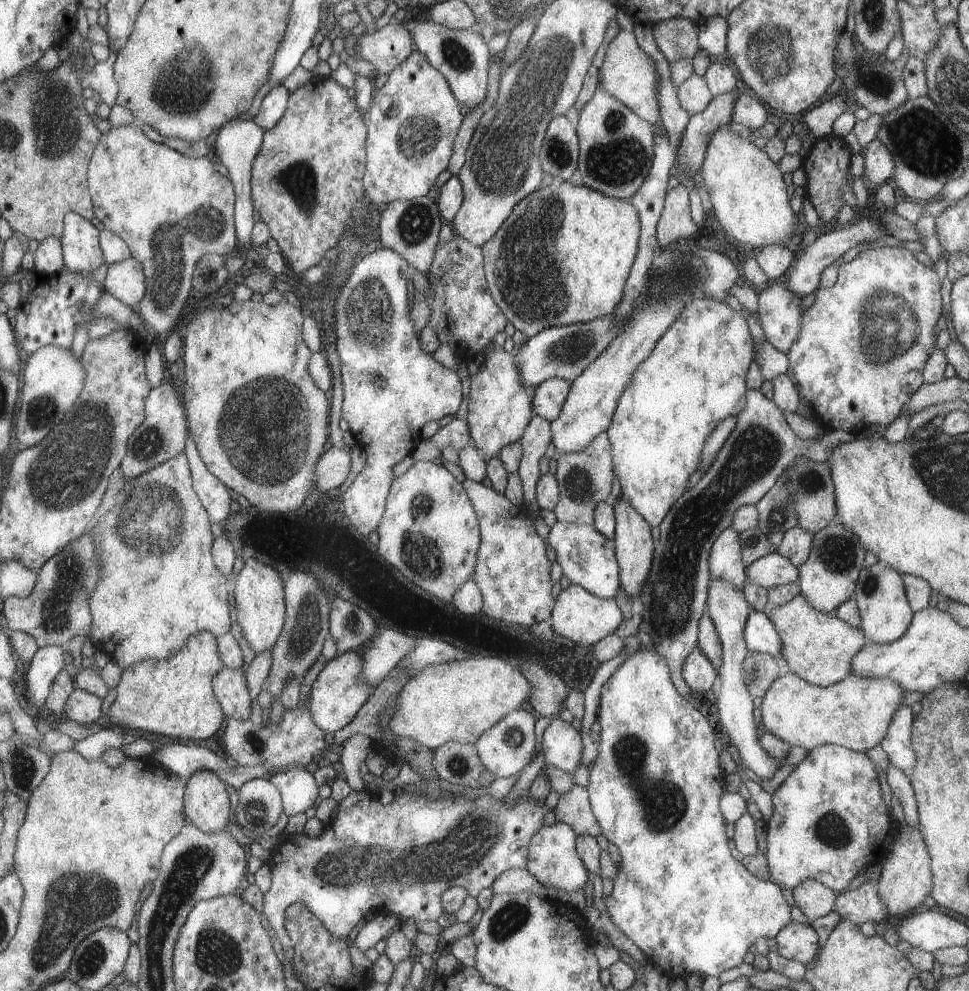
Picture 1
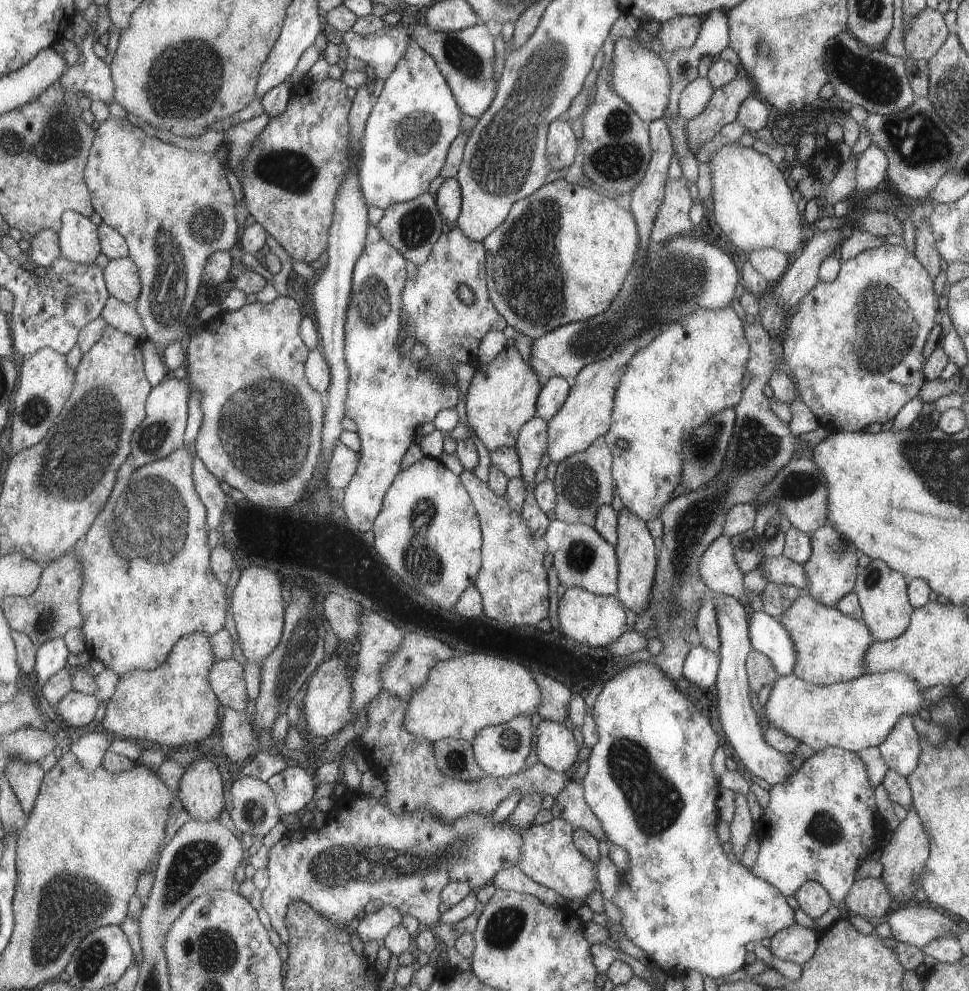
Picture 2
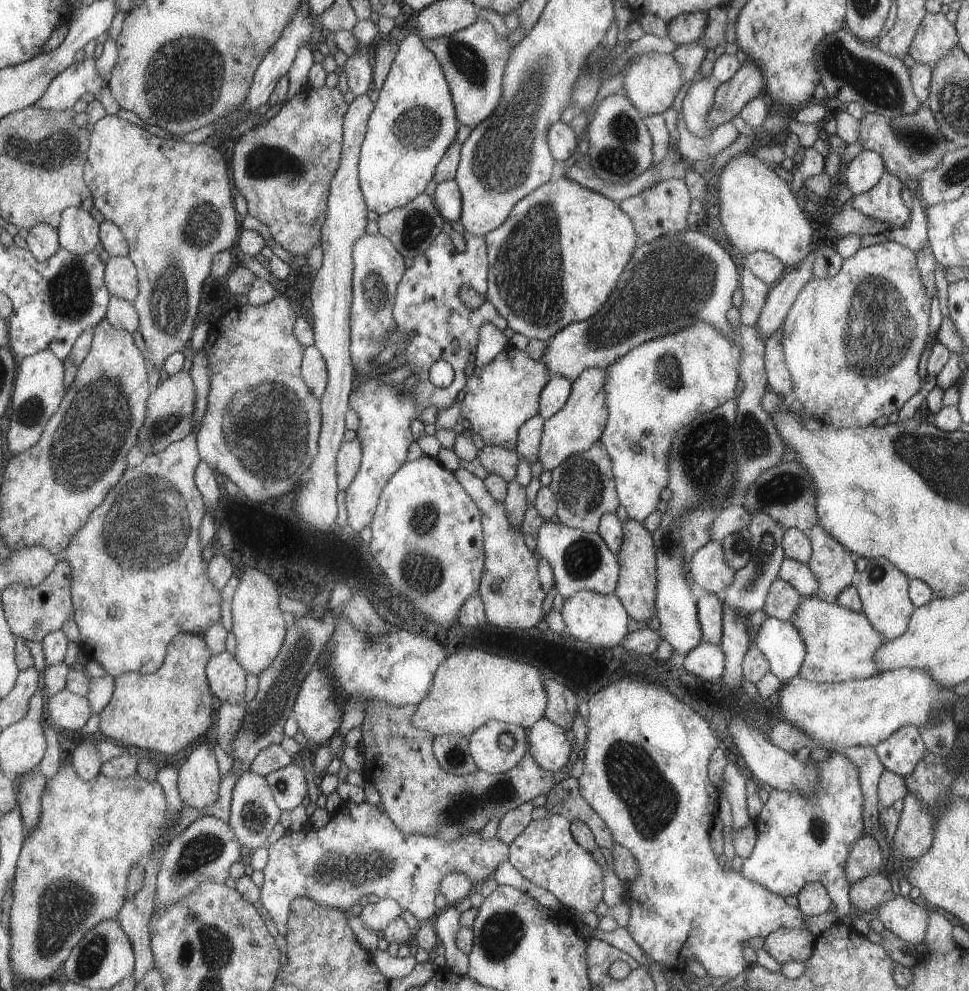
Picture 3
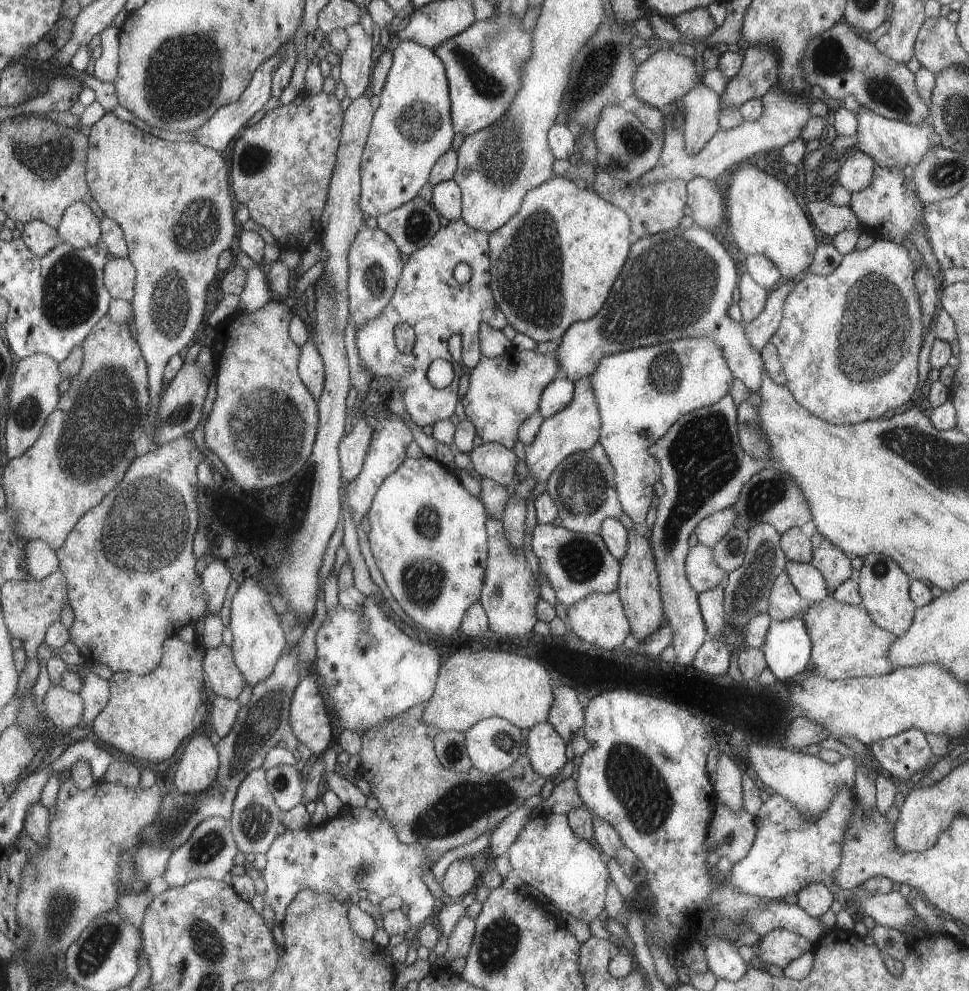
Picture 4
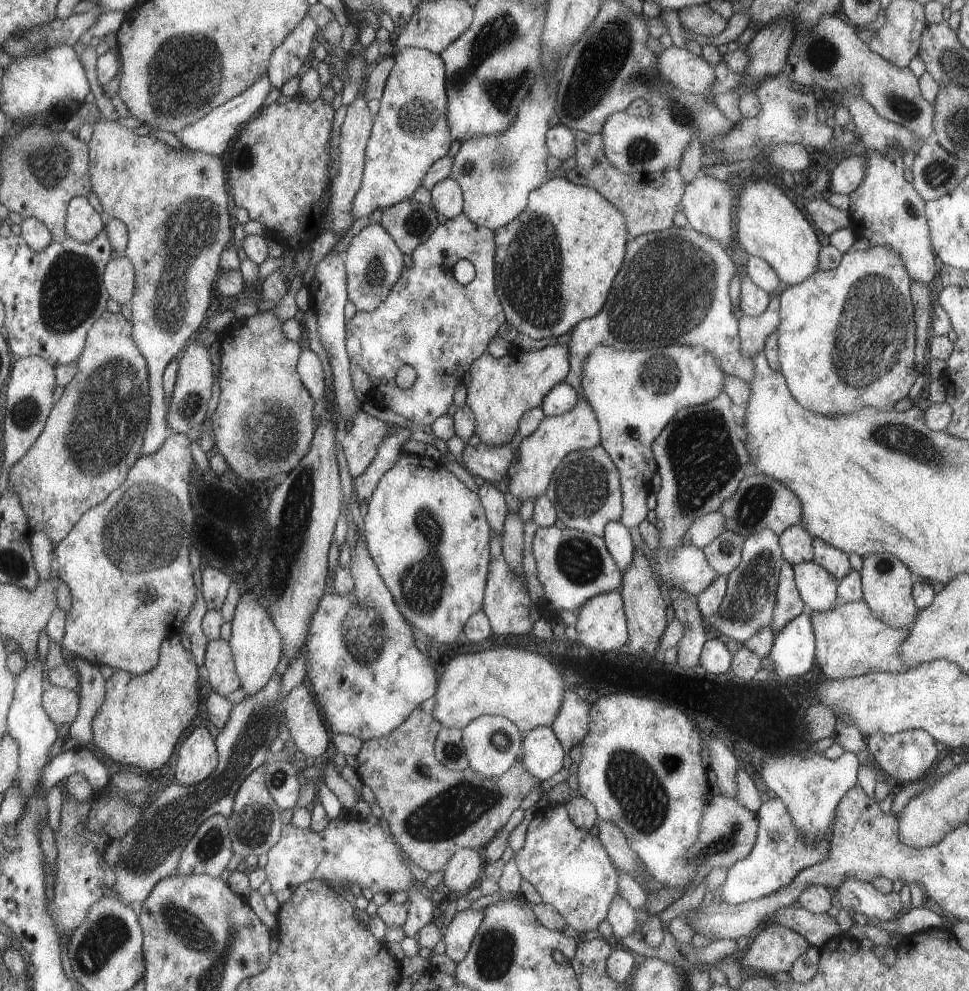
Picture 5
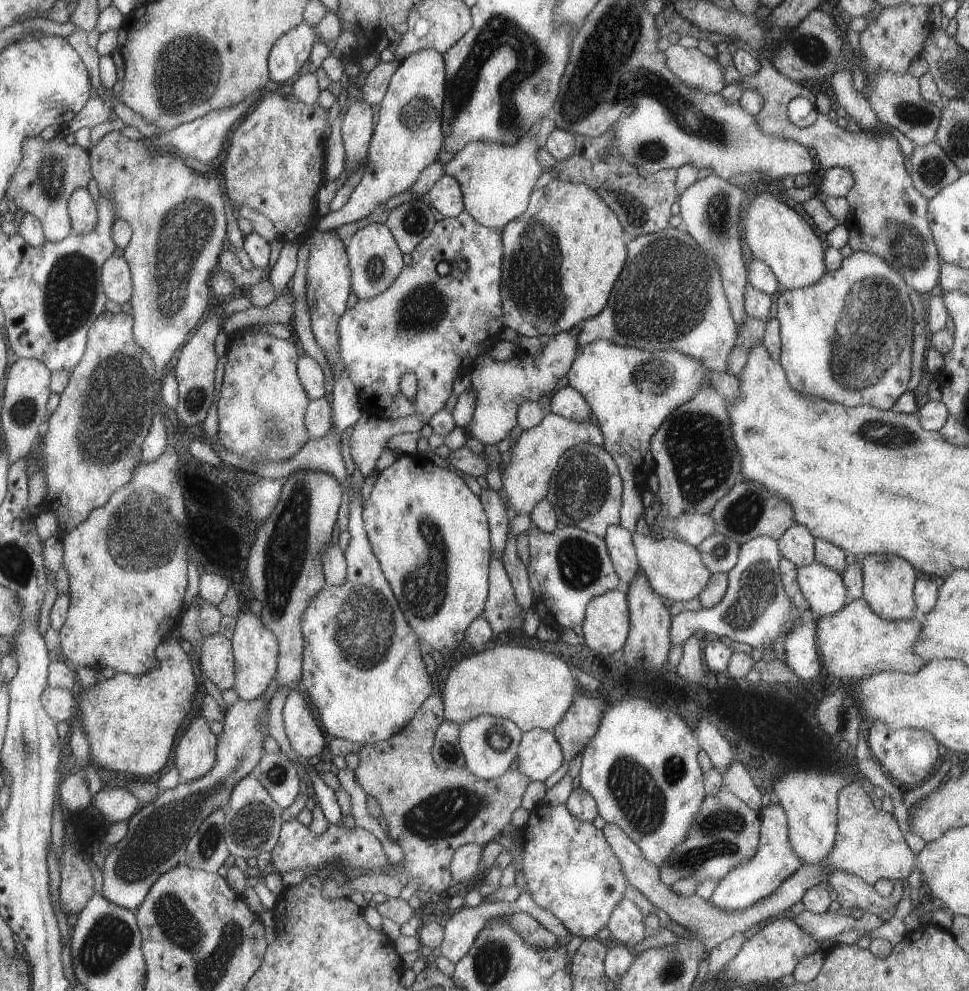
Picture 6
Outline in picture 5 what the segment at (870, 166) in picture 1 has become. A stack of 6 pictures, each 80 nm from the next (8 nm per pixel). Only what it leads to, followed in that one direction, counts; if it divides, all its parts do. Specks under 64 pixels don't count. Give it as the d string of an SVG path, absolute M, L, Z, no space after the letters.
M847 155L831 166L827 189L831 193L848 195L860 185L865 169L866 160L861 155Z

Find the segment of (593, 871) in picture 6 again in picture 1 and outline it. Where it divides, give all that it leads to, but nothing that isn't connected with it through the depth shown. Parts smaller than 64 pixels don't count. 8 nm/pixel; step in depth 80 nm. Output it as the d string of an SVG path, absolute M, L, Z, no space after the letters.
M553 822L552 826L549 823L542 826L541 830L530 839L526 871L537 882L552 890L571 892L582 888L584 882L590 878L588 869L581 862L580 855L576 851L576 835L572 827L563 823Z

